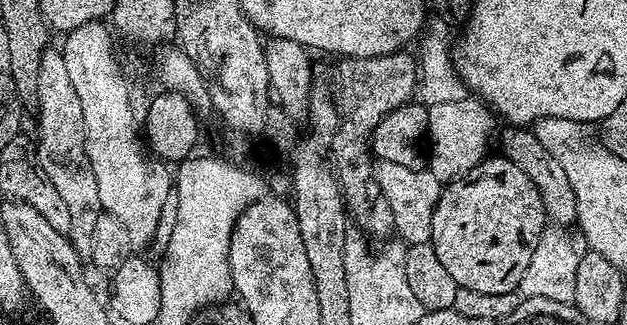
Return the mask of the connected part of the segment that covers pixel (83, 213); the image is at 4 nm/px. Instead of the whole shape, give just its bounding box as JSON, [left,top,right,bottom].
[36,47,102,259]

